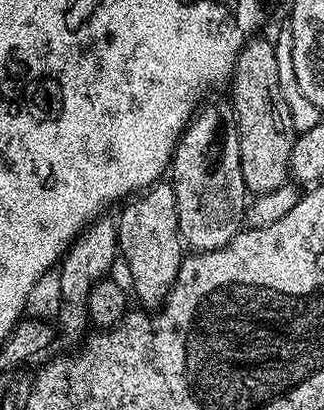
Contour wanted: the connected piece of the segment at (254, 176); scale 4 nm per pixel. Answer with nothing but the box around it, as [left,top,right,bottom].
[231,37,298,195]

